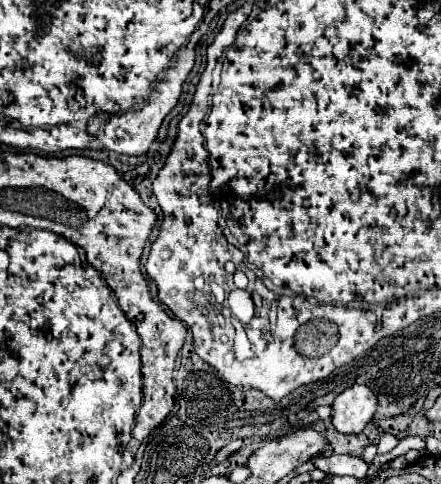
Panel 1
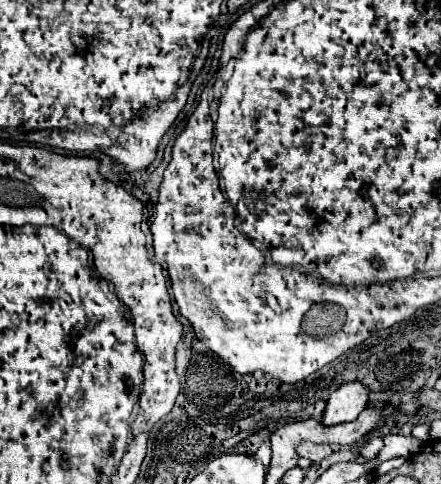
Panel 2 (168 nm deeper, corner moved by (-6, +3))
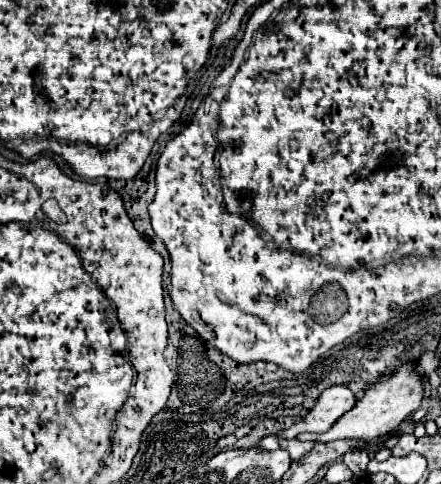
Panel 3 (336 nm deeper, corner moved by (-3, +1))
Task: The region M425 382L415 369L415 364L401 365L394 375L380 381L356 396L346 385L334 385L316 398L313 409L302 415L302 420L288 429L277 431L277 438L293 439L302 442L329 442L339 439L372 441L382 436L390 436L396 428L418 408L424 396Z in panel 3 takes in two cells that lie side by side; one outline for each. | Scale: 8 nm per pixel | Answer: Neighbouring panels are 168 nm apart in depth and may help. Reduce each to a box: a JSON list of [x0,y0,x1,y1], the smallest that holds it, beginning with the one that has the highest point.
[[295,364,425,442],[277,385,358,439]]

